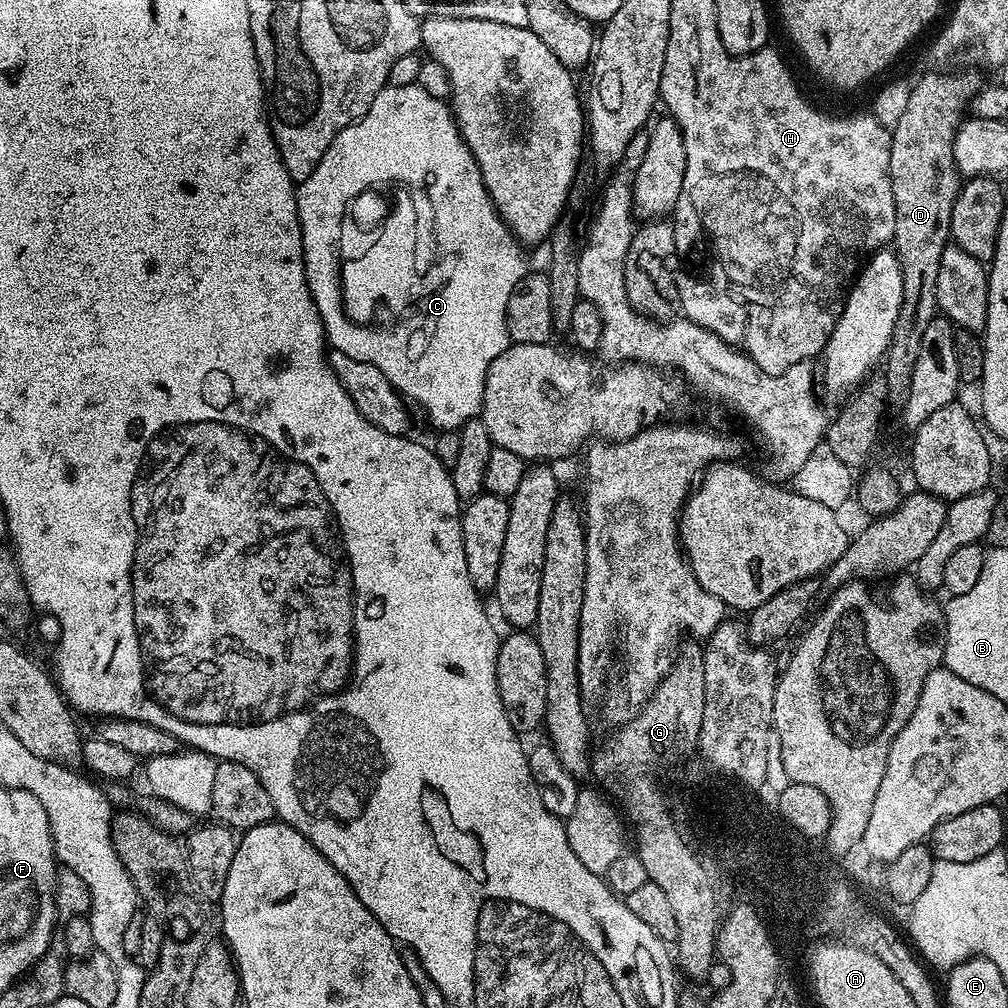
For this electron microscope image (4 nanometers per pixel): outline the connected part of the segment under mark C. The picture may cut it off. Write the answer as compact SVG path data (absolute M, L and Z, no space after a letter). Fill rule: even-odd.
M418 83L408 86L385 86L374 98L370 110L366 110L363 118L343 128L334 138L334 142L330 142L326 154L322 154L322 158L314 166L314 174L310 174L310 178L299 181L296 188L296 213L300 219L302 242L304 243L306 282L320 311L320 320L324 324L324 335L327 343L331 347L333 344L336 347L335 351L349 361L372 363L374 366L378 366L382 370L382 374L386 374L386 378L394 385L397 392L407 397L413 405L416 403L424 411L425 418L436 427L436 430L458 430L468 420L477 419L481 415L484 383L487 380L490 364L510 345L508 331L506 330L506 302L510 302L510 294L514 294L514 286L518 286L518 282L523 278L524 273L529 271L530 264L524 261L523 250L525 251L525 249L522 247L521 241L516 239L515 234L504 225L502 217L496 213L490 194L482 182L478 162L474 162L474 154L470 154L466 142L460 137L460 131L451 107L445 101L428 94L426 90L420 88ZM372 176L381 176L382 179L393 180L396 184L404 183L401 188L393 190L392 201L389 203L390 207L387 211L383 211L383 208L388 204L386 197L376 196L372 200ZM400 208L410 208L410 214L414 216L414 224L412 224L414 226L414 250L412 250L414 260L408 262L408 266L414 264L416 284L414 284L412 292L406 296L406 300L402 304L398 304L398 308L392 308L390 304L386 304L386 300L376 300L374 310L370 310L370 314L368 314L368 310L358 308L360 306L360 300L358 300L358 264L378 244L382 234L388 232L388 222L396 220ZM470 216L476 216L478 220L484 220L486 222L484 230L474 228L474 232L470 232L468 226L466 228L460 226L460 224L454 226L450 222L450 220L466 220L466 218L470 220Z

